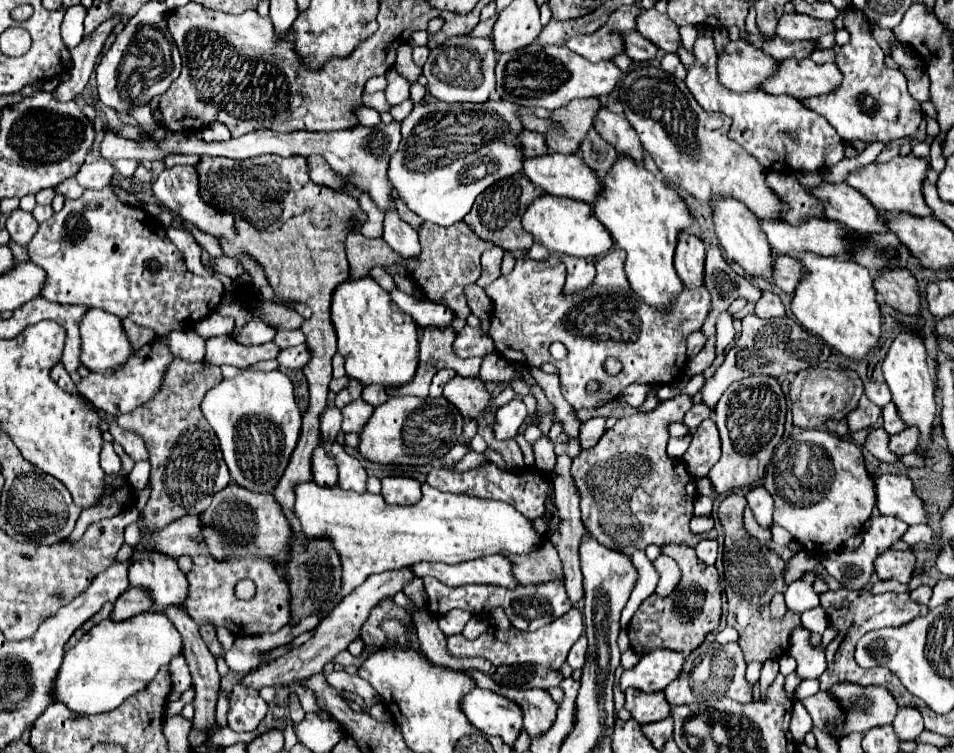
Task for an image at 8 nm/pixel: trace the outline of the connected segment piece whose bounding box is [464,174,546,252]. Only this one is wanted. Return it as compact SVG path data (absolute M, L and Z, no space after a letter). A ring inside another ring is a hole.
M514 174L512 178L500 180L500 182L492 184L490 188L486 188L476 198L476 202L474 202L472 210L466 214L464 222L476 232L476 236L480 240L492 242L494 246L500 246L506 252L526 252L534 244L534 238L530 234L526 234L520 220L522 220L522 214L526 212L526 208L538 196L544 196L544 194L546 192L542 192L542 188L530 184L530 180L526 180L524 174Z

